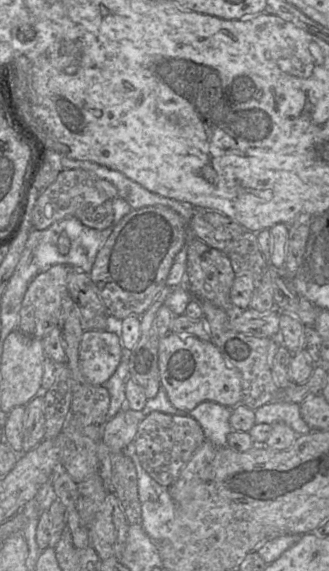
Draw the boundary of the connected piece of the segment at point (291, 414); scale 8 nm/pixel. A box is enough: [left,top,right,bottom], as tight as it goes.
[254,401,311,435]

